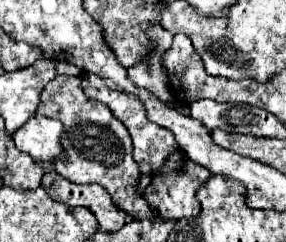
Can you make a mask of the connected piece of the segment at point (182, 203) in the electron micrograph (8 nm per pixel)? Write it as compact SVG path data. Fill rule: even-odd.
M178 152L178 158L170 158L170 166L166 170L160 170L154 174L154 180L144 190L144 200L150 208L158 210L158 216L162 220L180 220L180 218L194 218L200 214L200 202L196 198L196 192L202 184L210 180L210 172L202 170L200 166L194 166L184 154ZM176 168L176 170L174 170Z

